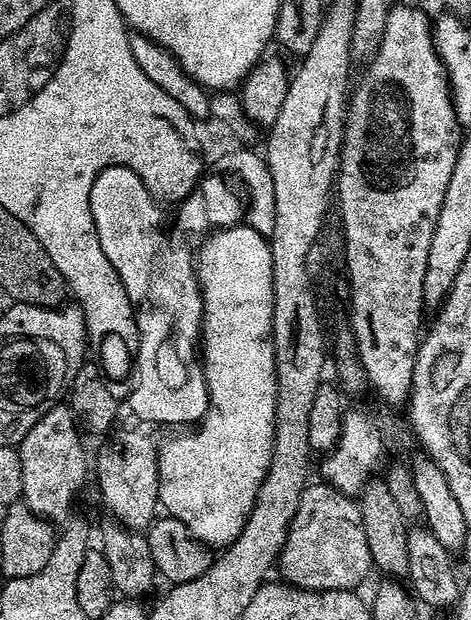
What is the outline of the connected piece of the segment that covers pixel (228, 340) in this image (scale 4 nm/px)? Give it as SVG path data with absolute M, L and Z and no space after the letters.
M230 225L212 232L213 237L213 299L211 295L211 314L207 319L207 343L209 348L203 351L205 380L209 386L209 412L201 420L199 426L190 435L177 435L165 444L160 444L155 460L158 463L158 497L160 506L170 516L177 518L187 527L199 542L210 549L224 549L239 537L247 517L257 500L259 485L269 468L273 452L273 414L277 404L277 370L275 369L275 349L273 348L273 265L269 239L247 225Z

